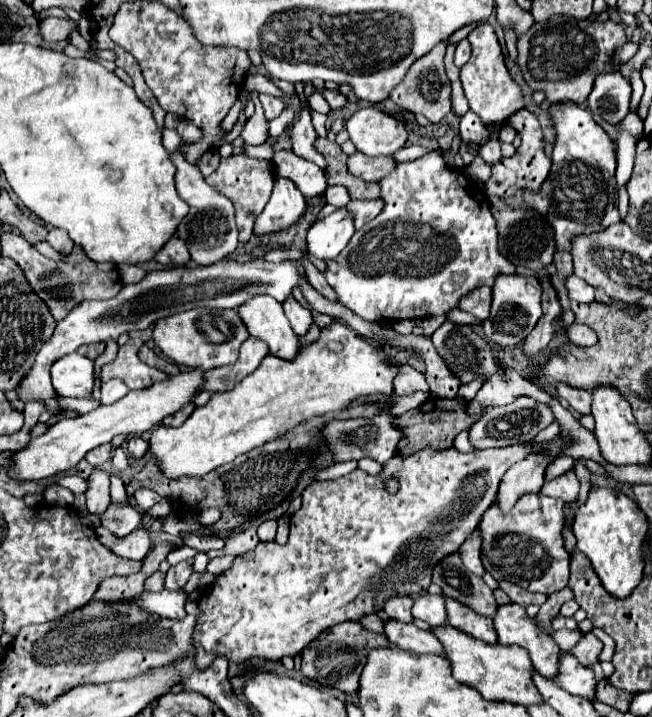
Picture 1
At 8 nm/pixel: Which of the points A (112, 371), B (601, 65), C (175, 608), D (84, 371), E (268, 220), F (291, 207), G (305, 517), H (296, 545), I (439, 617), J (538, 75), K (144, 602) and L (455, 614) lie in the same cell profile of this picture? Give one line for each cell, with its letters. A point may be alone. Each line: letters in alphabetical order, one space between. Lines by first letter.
A
B J
C K
D
E F
G H
I
L

